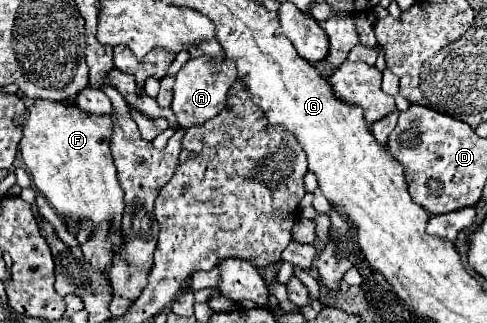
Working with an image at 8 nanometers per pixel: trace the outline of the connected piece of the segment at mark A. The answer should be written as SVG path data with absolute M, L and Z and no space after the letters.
M197 57L189 59L177 73L175 77L175 87L173 87L173 103L171 109L177 119L177 127L189 129L195 125L203 125L205 121L213 119L219 115L225 107L227 101L227 91L235 81L235 65L223 61L219 69L213 69L209 65L207 57Z

